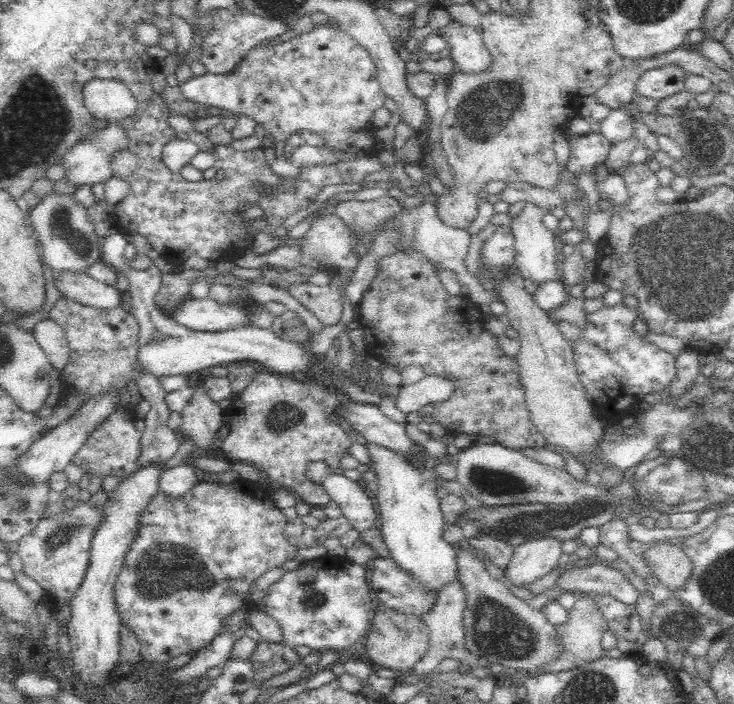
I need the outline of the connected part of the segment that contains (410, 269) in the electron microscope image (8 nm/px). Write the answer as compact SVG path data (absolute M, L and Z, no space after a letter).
M400 253L399 255L388 255L384 257L379 262L380 270L378 272L377 278L373 281L373 285L369 288L368 292L364 294L363 299L359 302L359 315L358 322L362 327L363 340L366 340L365 348L367 353L373 357L376 357L381 362L385 361L391 363L392 365L397 365L398 370L402 370L403 367L407 365L419 365L423 367L427 373L430 374L447 374L448 376L453 376L457 380L456 392L449 398L447 402L441 404L442 408L437 414L432 414L434 422L438 422L442 428L446 428L447 434L452 436L457 436L459 434L468 434L468 436L490 436L494 438L496 444L505 446L506 448L512 450L526 450L526 448L547 448L549 442L538 432L538 429L534 426L534 423L530 420L528 407L525 406L525 402L520 402L520 400L525 400L525 388L524 383L521 381L520 367L517 363L516 357L508 357L504 354L501 347L497 345L496 338L490 332L483 328L484 319L479 312L478 307L475 303L470 303L467 297L452 297L450 293L446 290L440 279L439 271L435 266L425 259L420 253Z

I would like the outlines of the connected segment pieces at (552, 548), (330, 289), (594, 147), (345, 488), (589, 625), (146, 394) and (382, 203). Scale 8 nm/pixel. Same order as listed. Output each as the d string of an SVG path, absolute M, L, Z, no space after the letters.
M545 537L520 544L514 550L506 577L516 585L548 574L559 566L558 560L564 554L564 542L560 537Z
M311 283L291 286L291 295L304 305L318 319L322 328L336 326L342 322L342 287L332 283L327 286L315 286Z
M565 131L564 136L568 138L569 150L567 170L572 175L586 174L590 176L595 184L598 182L598 168L606 162L608 152L612 148L612 141L599 133L588 133L585 136L571 135Z
M330 473L323 479L326 493L341 508L340 515L347 519L349 529L358 532L378 526L378 515L370 490L362 489L343 474Z
M579 595L575 607L570 611L570 622L568 622L568 626L558 627L562 642L566 647L565 653L560 657L560 660L547 666L545 672L564 672L600 660L604 653L600 646L601 634L606 628L603 620L603 616L593 604L592 599L590 599L590 597Z
M144 375L137 380L137 385L143 399L150 404L150 410L144 419L145 429L140 432L134 474L152 466L160 467L178 452L181 444L177 431L168 426L171 410L166 400L167 392L158 379Z
M387 194L376 200L344 200L337 203L332 210L356 230L368 230L388 218L392 212L400 210L401 205L398 198Z

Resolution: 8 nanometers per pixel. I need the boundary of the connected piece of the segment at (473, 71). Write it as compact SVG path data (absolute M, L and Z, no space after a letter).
M452 20L442 32L445 33L440 36L451 46L451 58L459 72L471 76L484 76L486 72L492 72L494 57L474 28L456 24Z

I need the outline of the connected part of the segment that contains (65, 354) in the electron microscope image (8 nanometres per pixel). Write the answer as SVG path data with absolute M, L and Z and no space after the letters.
M48 318L39 321L32 333L38 347L48 357L52 368L62 374L66 363L69 361L70 347L60 325L52 323Z

